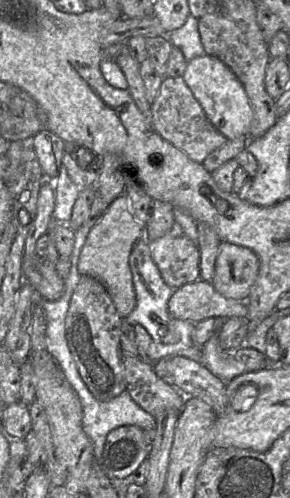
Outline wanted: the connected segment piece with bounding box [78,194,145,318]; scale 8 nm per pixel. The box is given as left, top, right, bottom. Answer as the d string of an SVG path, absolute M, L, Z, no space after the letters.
M122 194L111 202L103 216L91 228L79 255L79 274L94 277L106 287L122 318L128 316L137 303L129 257L134 244L142 237L145 237L145 227L136 221L127 197Z

